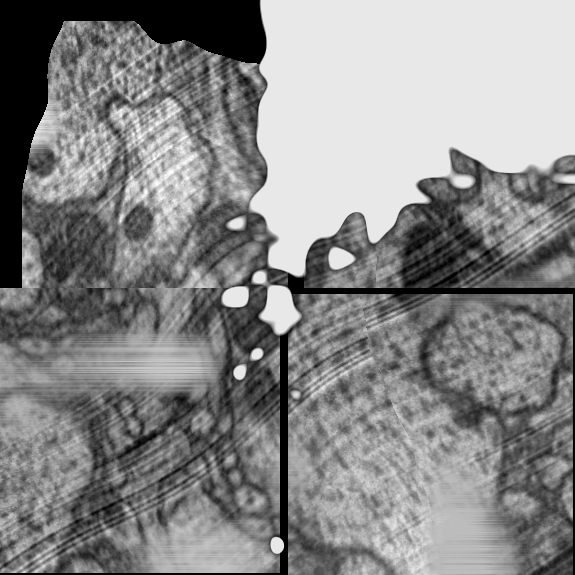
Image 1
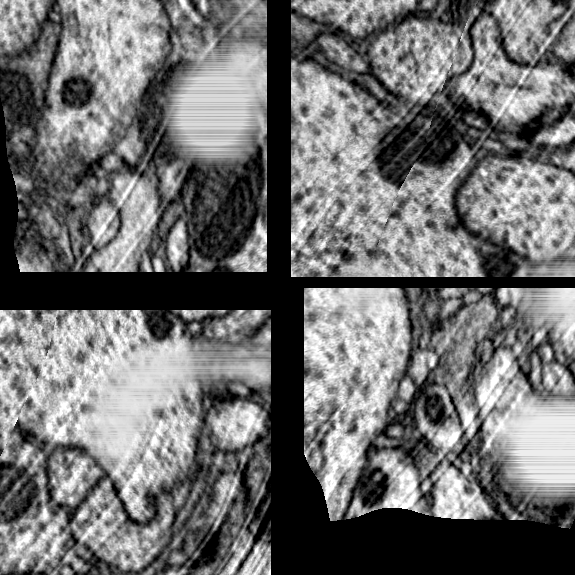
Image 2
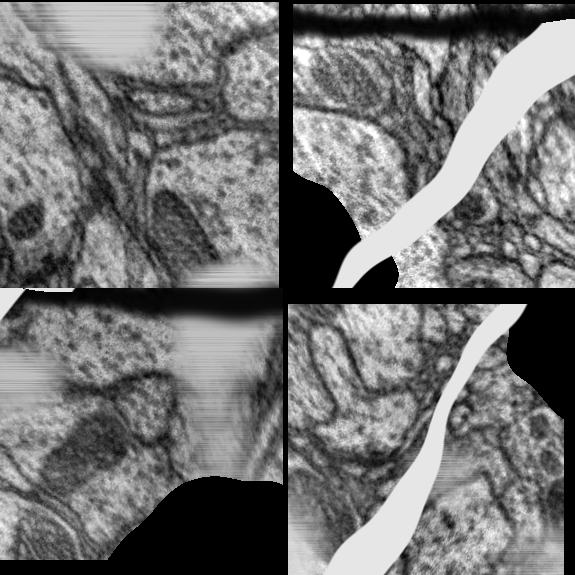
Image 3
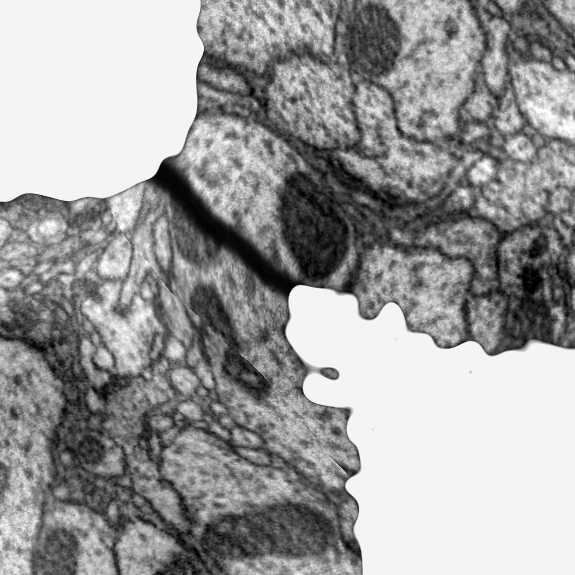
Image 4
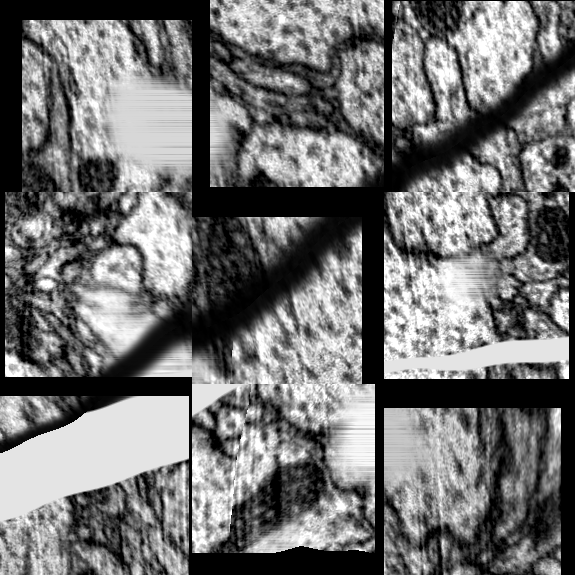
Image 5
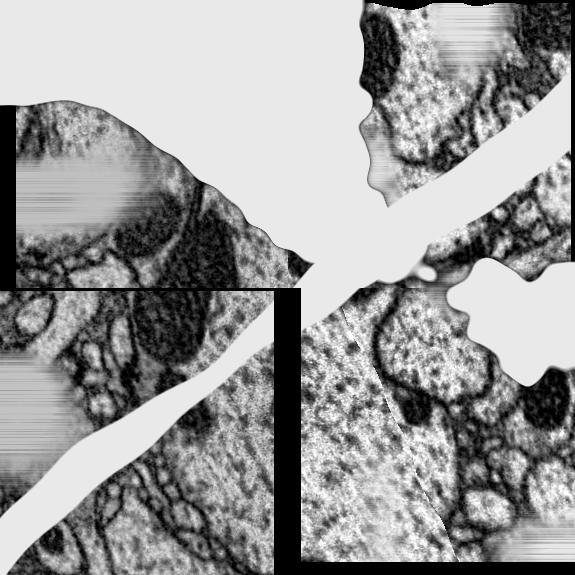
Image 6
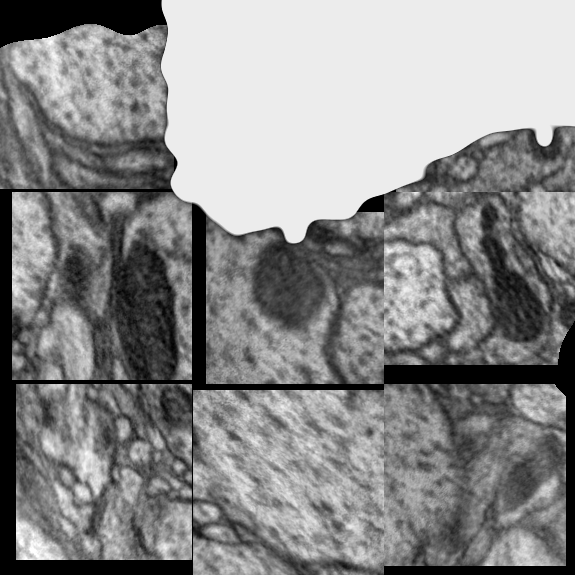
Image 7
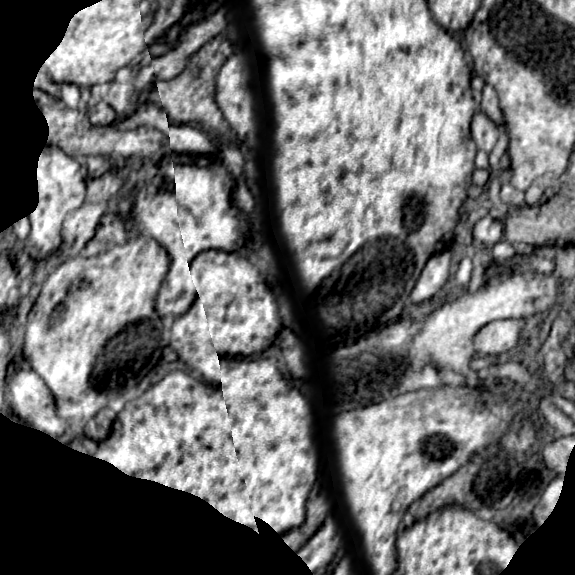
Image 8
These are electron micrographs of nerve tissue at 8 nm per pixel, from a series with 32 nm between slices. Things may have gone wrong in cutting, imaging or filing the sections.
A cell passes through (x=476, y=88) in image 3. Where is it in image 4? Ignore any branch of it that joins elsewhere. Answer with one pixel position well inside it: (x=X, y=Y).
(x=159, y=423)

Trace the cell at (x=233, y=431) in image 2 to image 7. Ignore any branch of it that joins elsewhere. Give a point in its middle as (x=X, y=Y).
(x=473, y=425)

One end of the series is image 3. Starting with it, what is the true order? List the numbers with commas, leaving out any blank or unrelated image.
3, 5, 4, 7, 1, 6, 8, 2

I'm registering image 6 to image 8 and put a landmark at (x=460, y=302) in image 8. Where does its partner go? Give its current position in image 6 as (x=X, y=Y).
(x=80, y=329)

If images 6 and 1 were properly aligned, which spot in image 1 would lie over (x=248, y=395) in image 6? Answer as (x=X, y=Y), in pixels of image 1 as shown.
(x=317, y=375)

